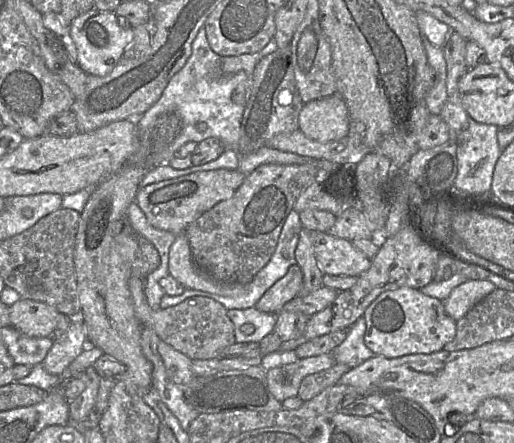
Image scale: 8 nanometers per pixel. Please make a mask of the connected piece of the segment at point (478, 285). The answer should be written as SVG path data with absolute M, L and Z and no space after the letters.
M467 280L454 288L443 301L444 309L454 321L458 321L496 288L486 280Z

